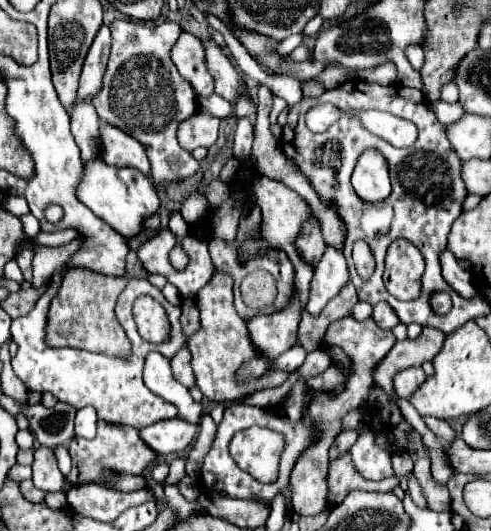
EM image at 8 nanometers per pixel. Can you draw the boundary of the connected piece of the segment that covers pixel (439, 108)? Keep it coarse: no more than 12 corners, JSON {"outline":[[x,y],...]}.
{"outline":[[430,102],[442,124],[450,124],[464,114],[460,104]]}

